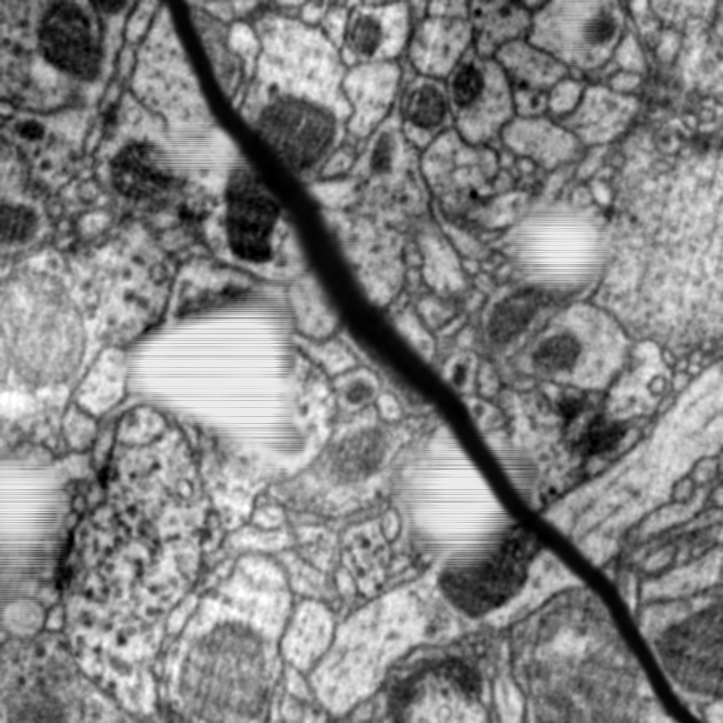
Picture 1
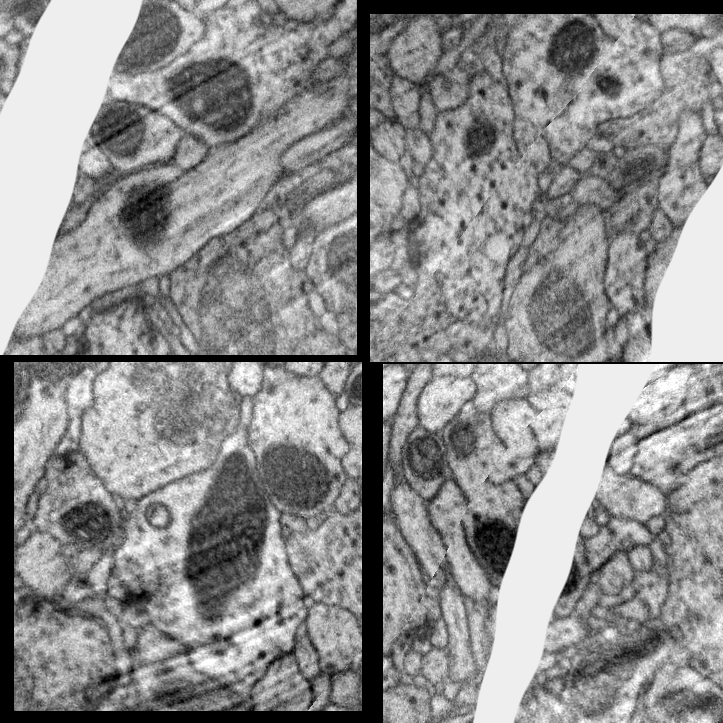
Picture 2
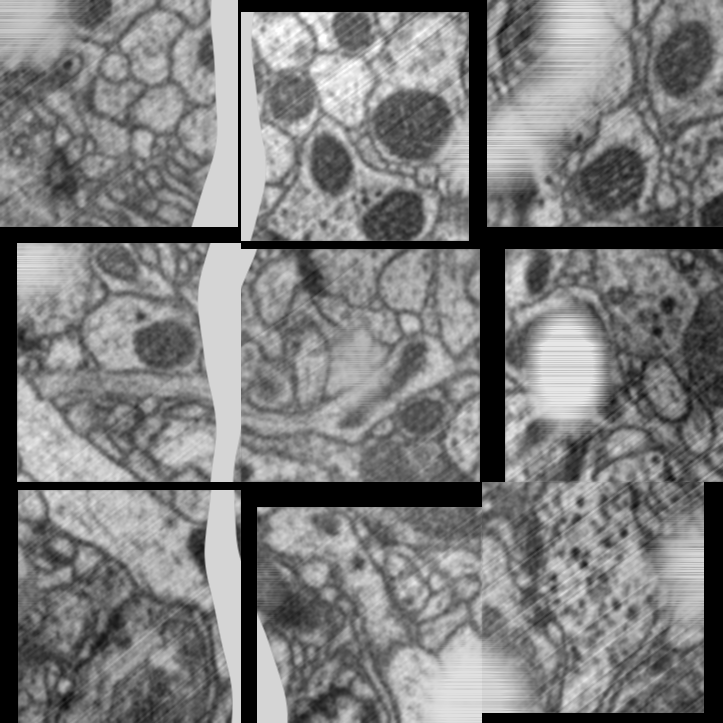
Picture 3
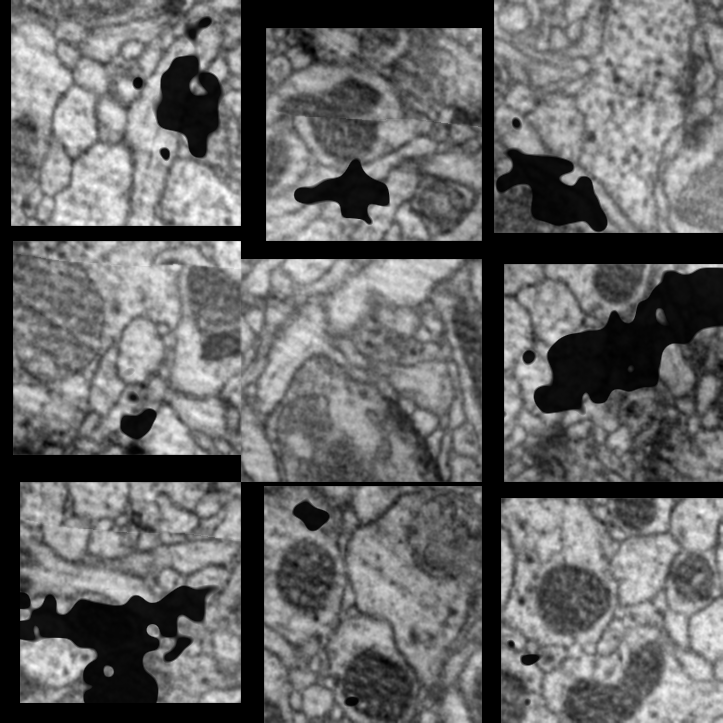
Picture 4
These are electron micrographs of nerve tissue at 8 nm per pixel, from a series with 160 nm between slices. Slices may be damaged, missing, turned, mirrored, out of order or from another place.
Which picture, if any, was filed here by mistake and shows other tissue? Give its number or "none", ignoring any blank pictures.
none

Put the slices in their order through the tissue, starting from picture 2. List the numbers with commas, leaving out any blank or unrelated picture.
2, 1, 3, 4

